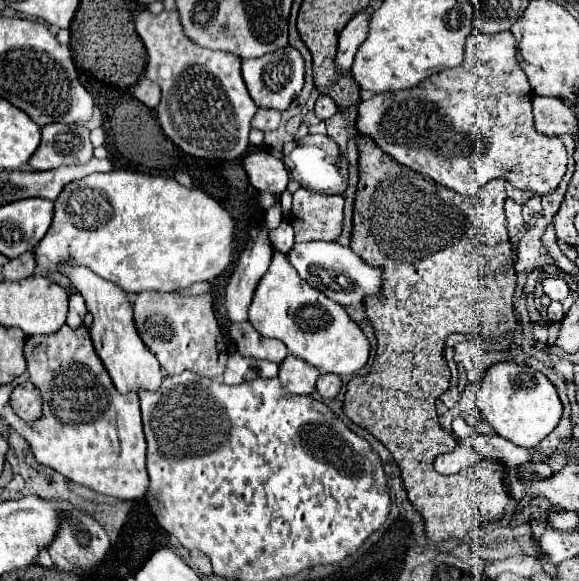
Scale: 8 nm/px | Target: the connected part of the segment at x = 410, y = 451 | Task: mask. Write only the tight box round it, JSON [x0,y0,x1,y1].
[344,132,518,542]

